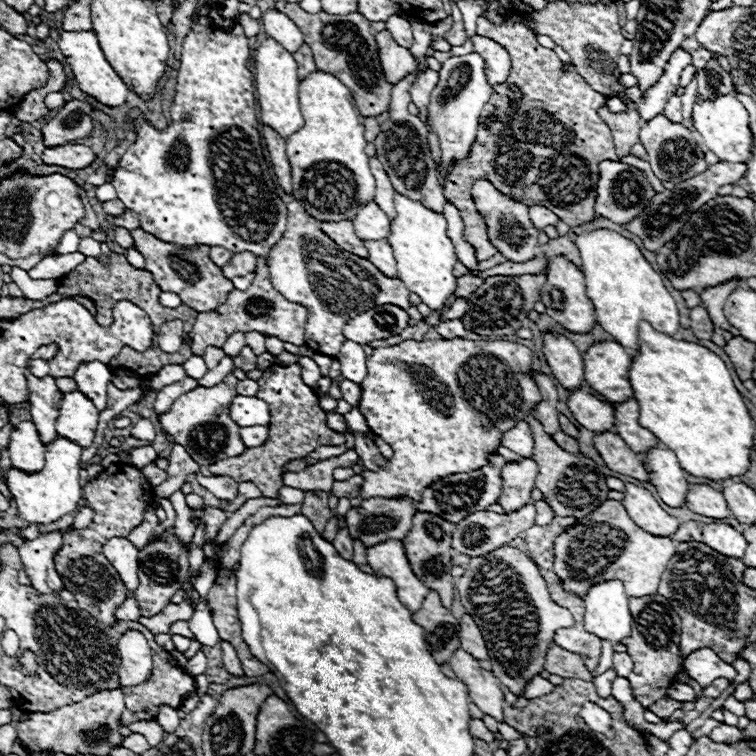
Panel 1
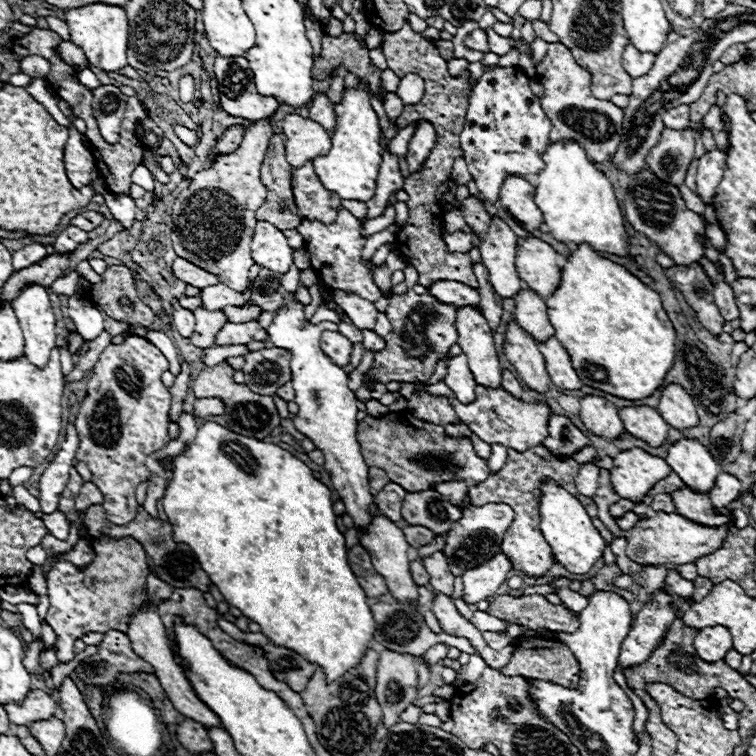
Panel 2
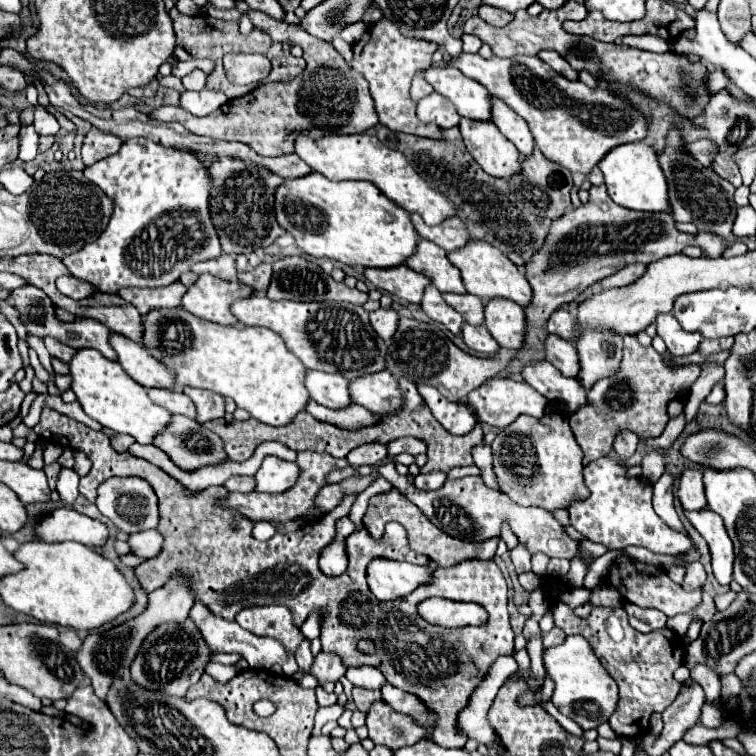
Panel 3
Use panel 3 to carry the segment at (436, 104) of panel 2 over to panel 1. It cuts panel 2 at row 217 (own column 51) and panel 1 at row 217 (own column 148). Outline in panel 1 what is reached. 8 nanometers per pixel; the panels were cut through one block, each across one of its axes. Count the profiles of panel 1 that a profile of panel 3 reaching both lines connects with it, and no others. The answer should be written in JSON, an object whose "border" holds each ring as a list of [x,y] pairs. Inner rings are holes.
{"border":[[[480,16],[476,34],[492,38],[494,42],[504,46],[506,52],[510,54],[512,68],[510,68],[508,80],[504,84],[496,84],[492,88],[492,96],[488,100],[488,106],[484,106],[484,110],[480,114],[478,138],[472,144],[470,156],[464,162],[458,162],[450,170],[450,176],[448,176],[448,182],[444,188],[444,196],[448,202],[452,202],[460,210],[460,214],[464,218],[464,226],[466,226],[464,236],[468,238],[468,242],[472,242],[472,246],[476,246],[478,258],[484,260],[484,258],[494,256],[498,250],[494,248],[494,244],[488,238],[484,218],[474,208],[474,200],[472,200],[470,190],[476,180],[482,178],[482,180],[492,182],[498,192],[502,192],[502,194],[506,194],[526,206],[546,206],[568,226],[582,226],[582,224],[592,222],[592,218],[594,218],[598,164],[602,160],[620,160],[620,158],[614,152],[612,132],[610,132],[608,124],[598,114],[606,96],[592,90],[588,86],[588,82],[576,72],[574,66],[570,66],[570,70],[564,70],[564,64],[556,56],[556,52],[542,48],[536,42],[536,34],[522,24],[494,26],[484,16]]]}

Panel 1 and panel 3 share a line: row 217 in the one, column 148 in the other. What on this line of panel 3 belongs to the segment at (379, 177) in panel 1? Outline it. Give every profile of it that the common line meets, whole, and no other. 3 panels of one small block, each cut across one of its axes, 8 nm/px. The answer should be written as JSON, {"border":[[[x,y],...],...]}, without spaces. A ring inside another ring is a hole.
{"border":[[[148,388],[146,390],[152,402],[166,408],[170,414],[184,414],[196,418],[196,410],[192,400],[182,390],[162,390],[162,388]]]}

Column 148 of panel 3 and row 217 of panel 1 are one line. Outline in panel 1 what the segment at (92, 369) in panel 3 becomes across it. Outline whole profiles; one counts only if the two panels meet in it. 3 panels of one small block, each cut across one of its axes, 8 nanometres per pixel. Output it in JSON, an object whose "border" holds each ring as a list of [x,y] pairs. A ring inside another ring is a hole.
{"border":[[[396,192],[396,212],[398,212],[398,218],[396,218],[396,222],[392,222],[392,234],[390,234],[388,242],[390,242],[390,246],[392,246],[392,250],[396,254],[400,280],[408,286],[410,292],[418,294],[428,308],[440,310],[444,306],[444,302],[456,292],[456,286],[458,286],[458,282],[456,282],[458,278],[454,276],[454,264],[458,262],[458,258],[456,258],[454,244],[446,234],[446,228],[448,228],[446,220],[444,220],[442,214],[436,214],[436,212],[424,208],[420,202],[404,198],[398,192]]]}

